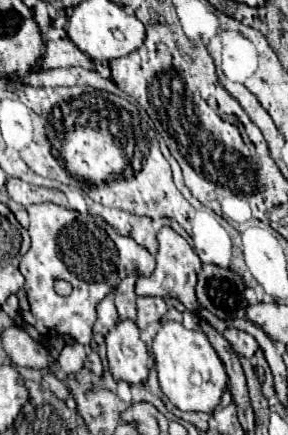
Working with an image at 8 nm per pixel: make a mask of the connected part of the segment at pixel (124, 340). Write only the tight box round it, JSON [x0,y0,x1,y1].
[106,321,148,385]

